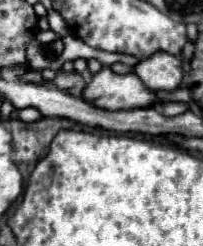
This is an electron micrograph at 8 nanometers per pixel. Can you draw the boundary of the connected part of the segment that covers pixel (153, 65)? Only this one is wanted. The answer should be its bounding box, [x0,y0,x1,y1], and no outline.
[133,52,183,90]

